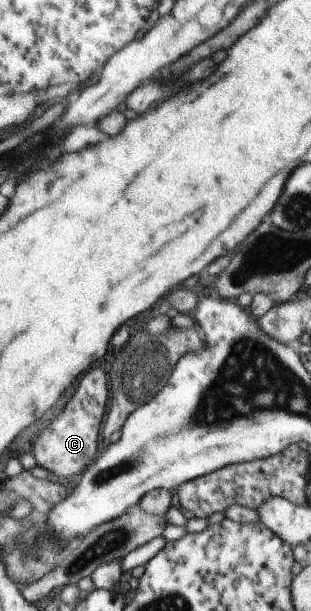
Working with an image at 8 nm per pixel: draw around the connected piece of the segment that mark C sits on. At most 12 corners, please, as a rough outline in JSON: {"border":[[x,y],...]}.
{"border":[[87,371],[33,445],[37,466],[77,477],[98,456],[107,377]]}

